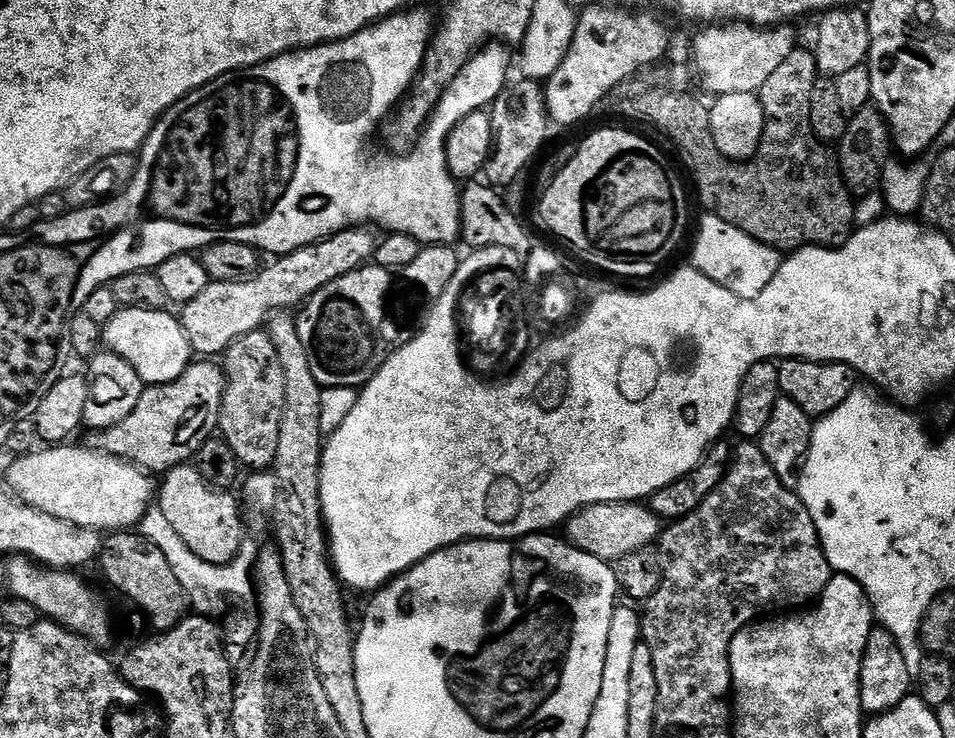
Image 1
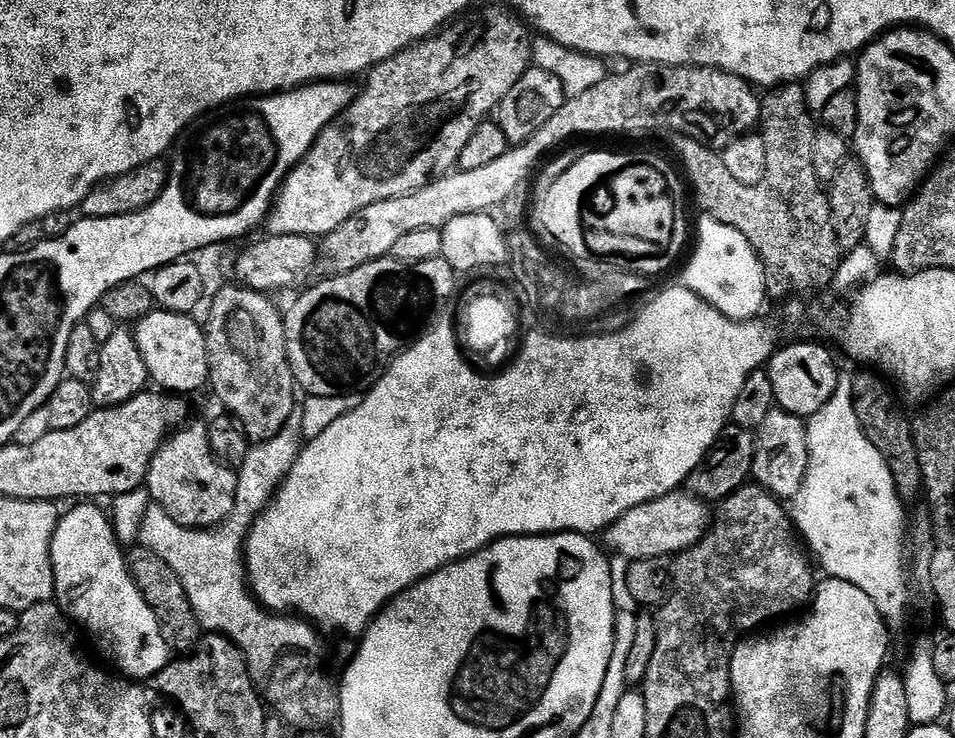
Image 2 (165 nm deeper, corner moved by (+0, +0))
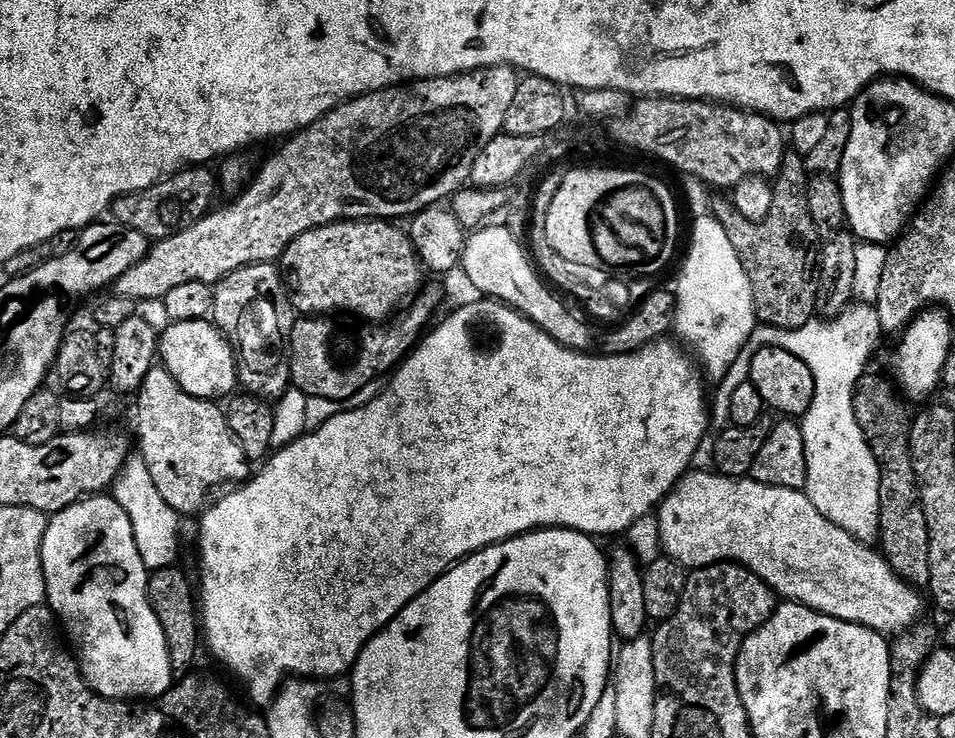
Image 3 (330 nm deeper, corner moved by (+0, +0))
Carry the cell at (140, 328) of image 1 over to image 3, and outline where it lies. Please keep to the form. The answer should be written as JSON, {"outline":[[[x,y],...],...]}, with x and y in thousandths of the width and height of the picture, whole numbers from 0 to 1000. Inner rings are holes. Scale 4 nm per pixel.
{"outline":[[[221,432],[180,436],[175,442],[165,455],[165,488],[195,534],[225,543],[230,539],[226,537],[238,539],[248,530],[247,480]]]}

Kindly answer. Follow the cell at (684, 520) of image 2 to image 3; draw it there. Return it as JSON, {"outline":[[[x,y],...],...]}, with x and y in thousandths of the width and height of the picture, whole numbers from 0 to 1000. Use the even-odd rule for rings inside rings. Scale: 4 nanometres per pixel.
{"outline":[[[749,637],[729,638],[716,644],[689,686],[691,740],[698,757],[717,772],[759,762],[776,764],[801,786],[814,809],[831,818],[842,818],[862,835],[913,851],[923,859],[949,856],[964,839],[964,804],[937,780],[916,741],[894,730],[886,718],[865,703],[857,686],[848,680],[845,665],[802,659],[786,648],[755,645]]]}

